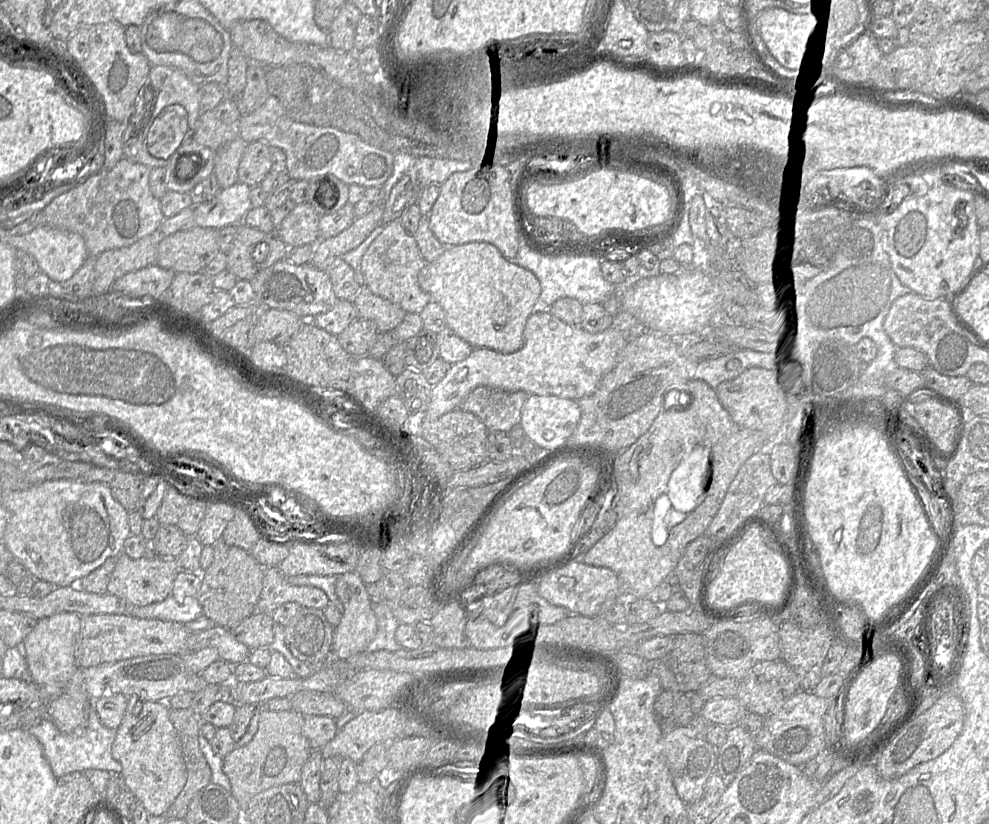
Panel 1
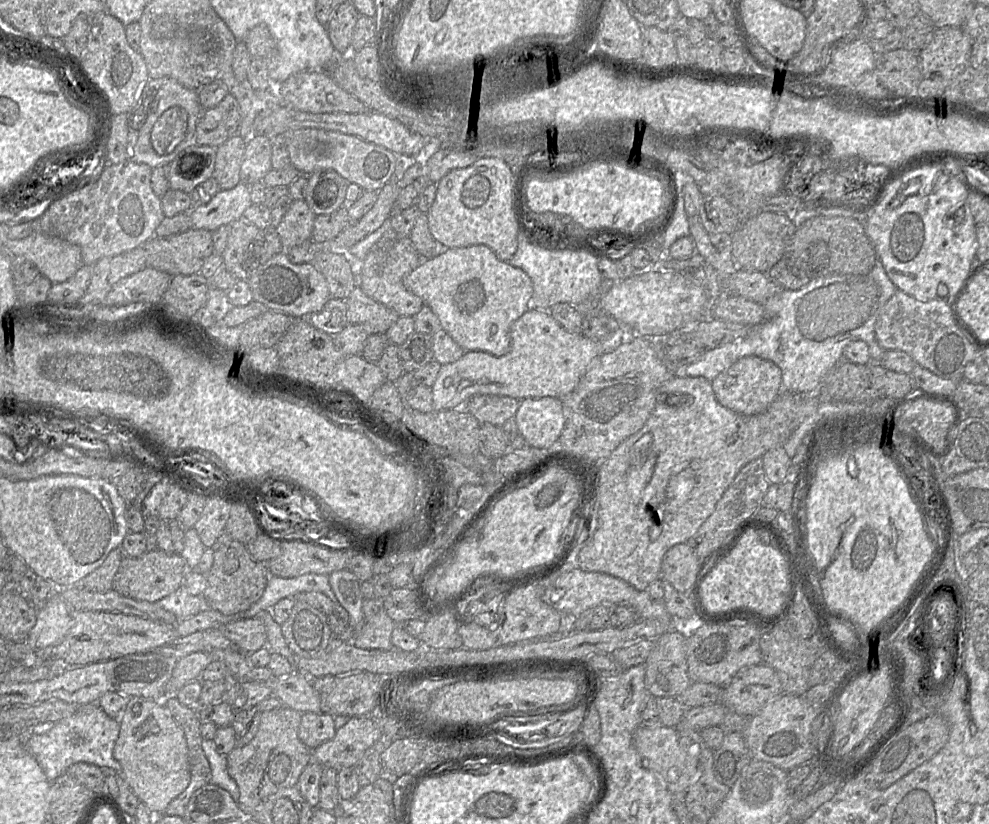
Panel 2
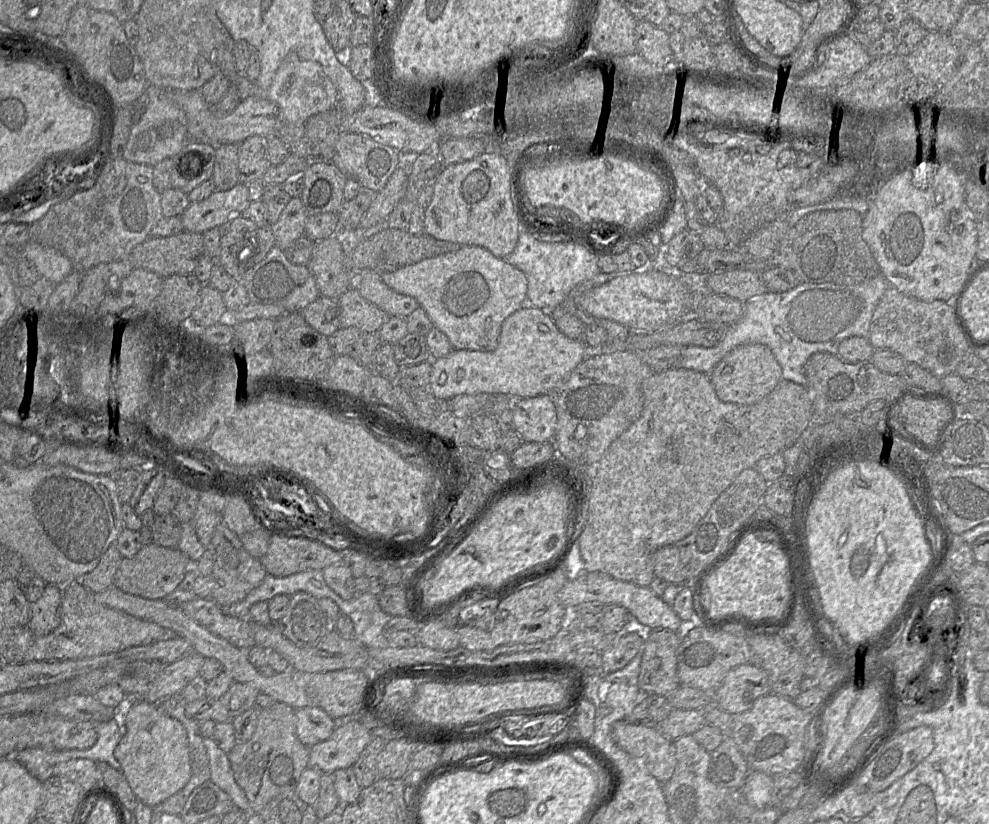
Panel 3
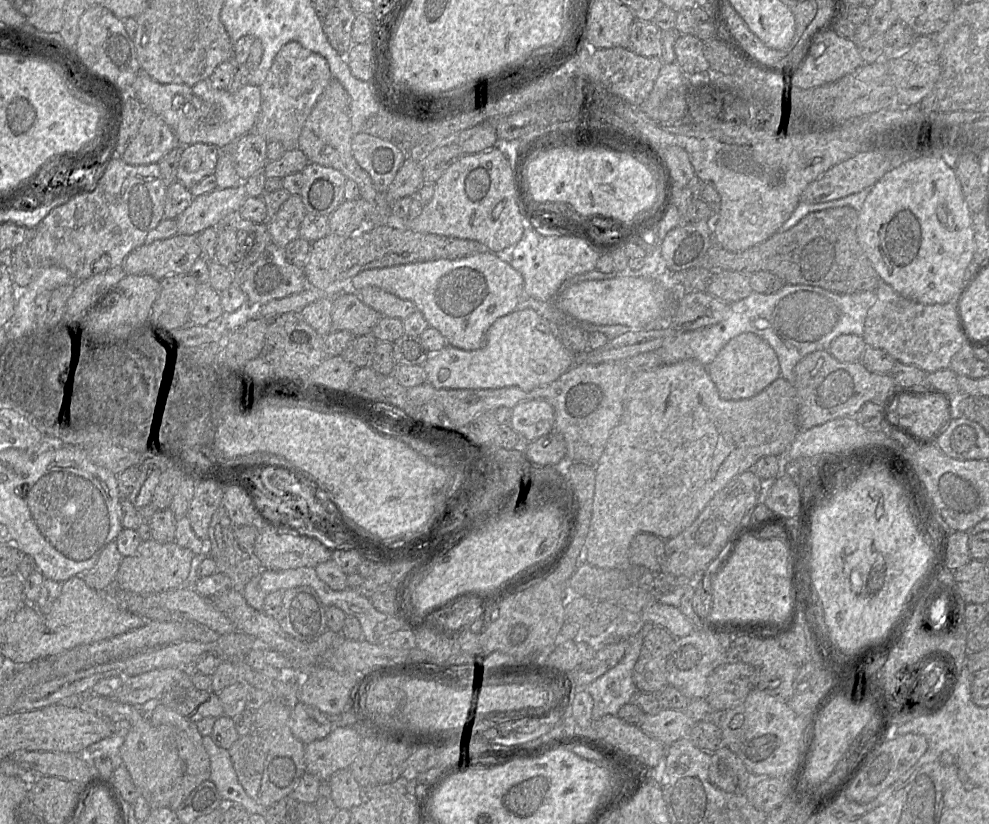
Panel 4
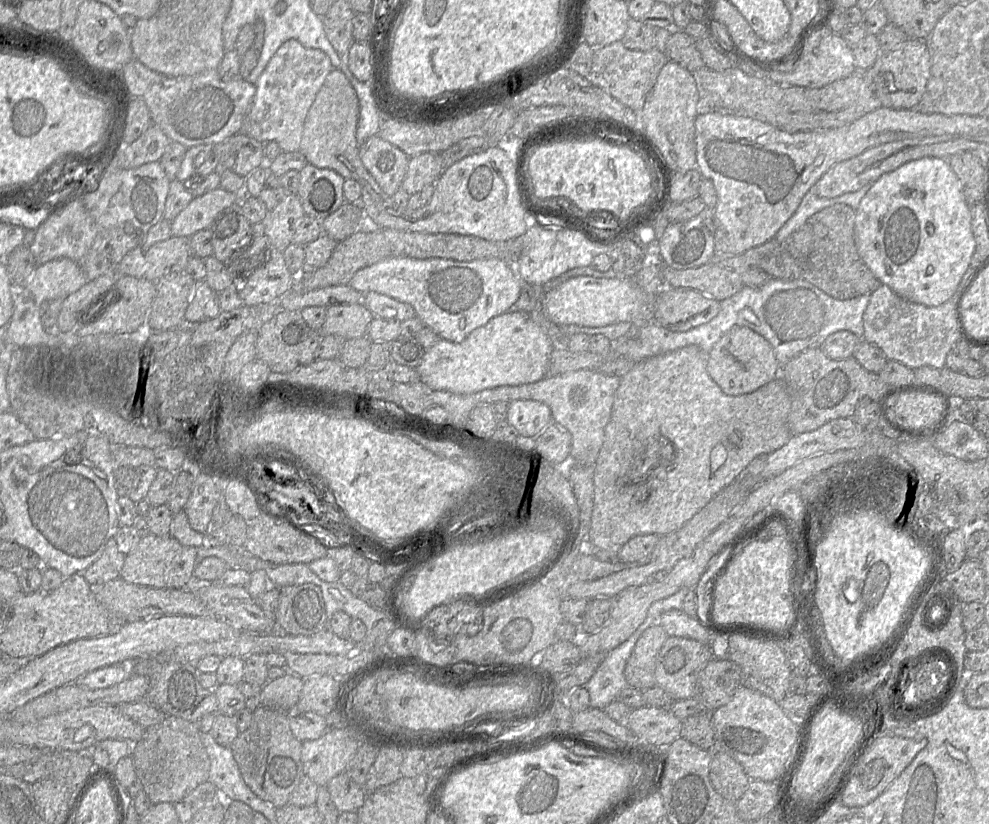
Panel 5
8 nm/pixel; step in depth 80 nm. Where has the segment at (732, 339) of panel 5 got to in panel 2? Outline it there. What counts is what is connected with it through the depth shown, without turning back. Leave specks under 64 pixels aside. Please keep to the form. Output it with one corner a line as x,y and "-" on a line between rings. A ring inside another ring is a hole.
746,356
711,381
717,401
724,407
745,416
762,413
783,391
781,369
769,360

